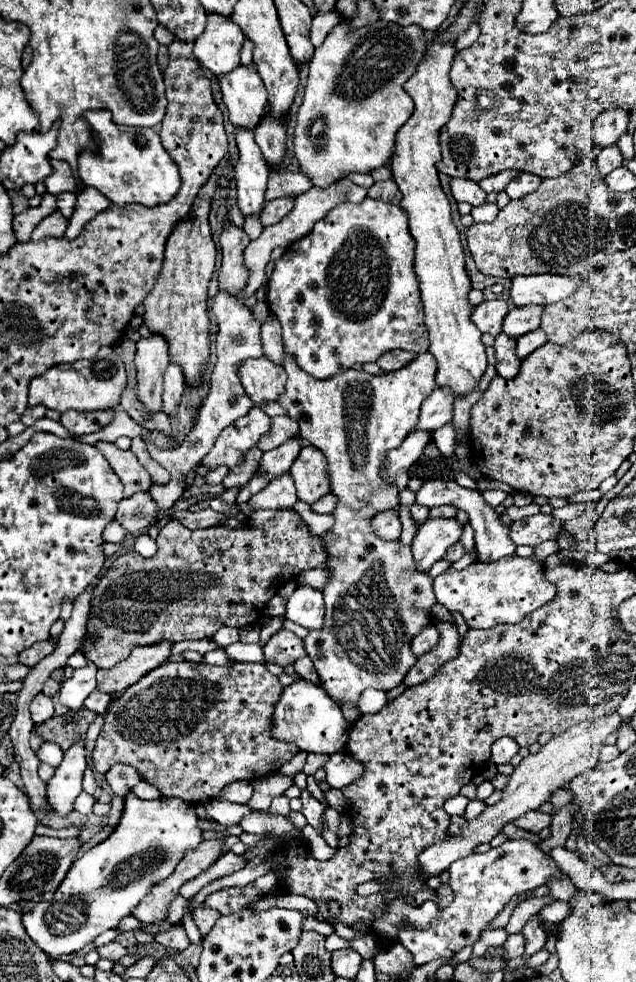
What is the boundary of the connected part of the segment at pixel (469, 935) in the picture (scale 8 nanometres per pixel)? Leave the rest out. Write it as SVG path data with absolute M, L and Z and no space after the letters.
M505 841L499 847L491 847L487 853L473 853L465 859L457 859L449 867L449 887L455 893L453 903L441 911L435 927L421 931L405 925L399 929L399 939L411 951L417 965L453 957L465 945L473 945L479 939L485 925L497 917L513 895L541 887L553 875L561 875L555 861L529 841Z

